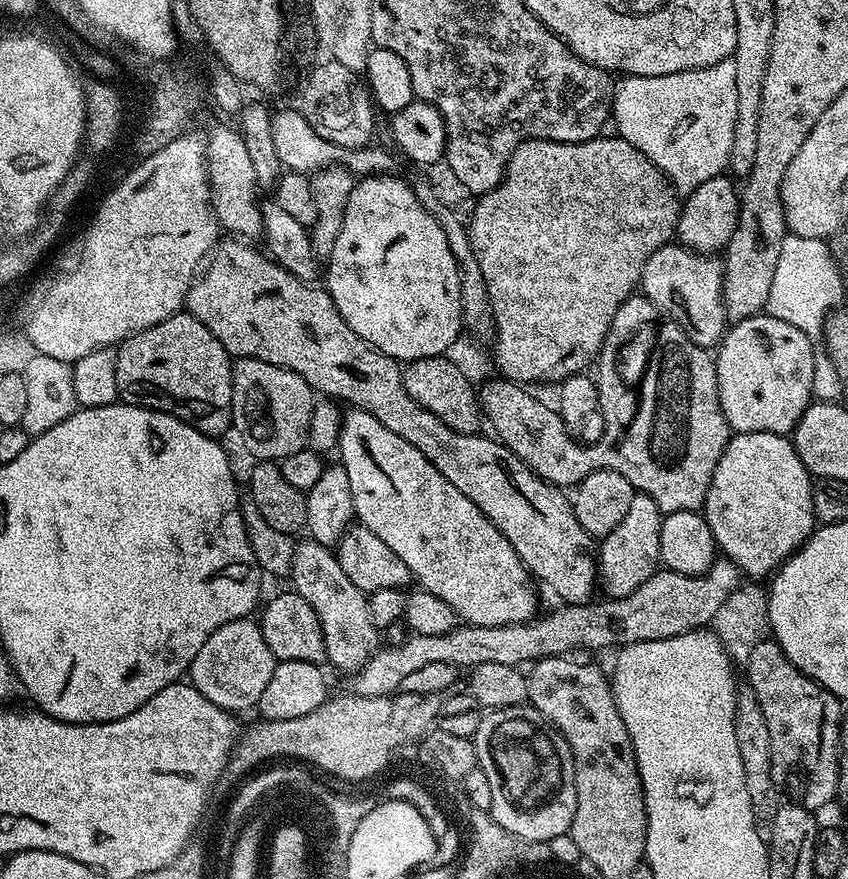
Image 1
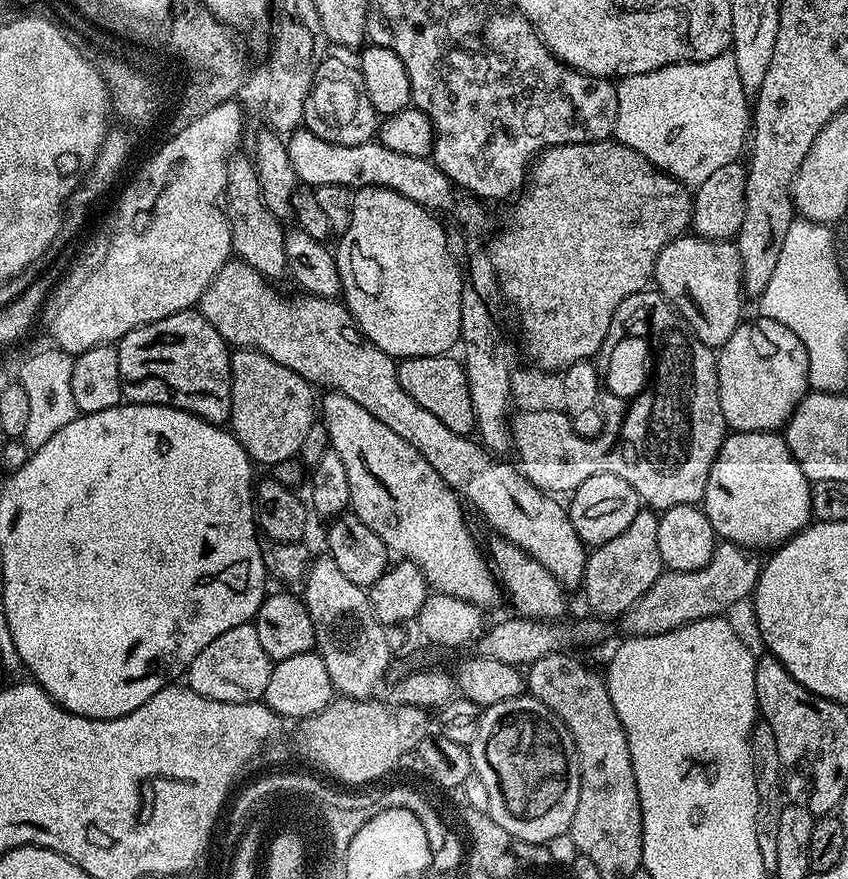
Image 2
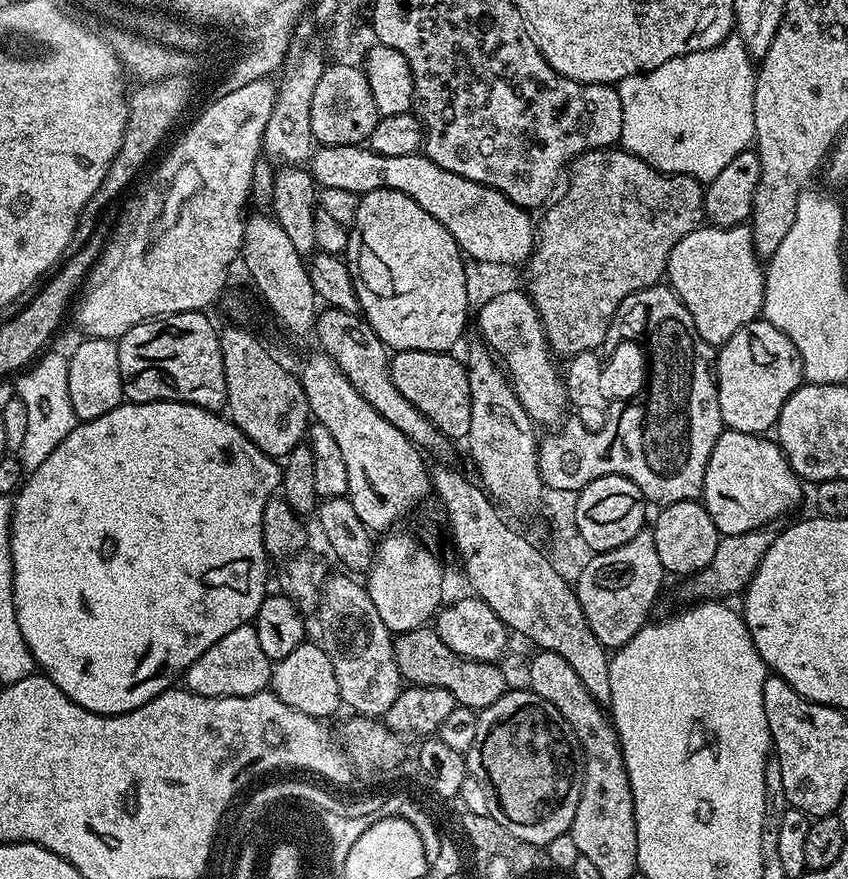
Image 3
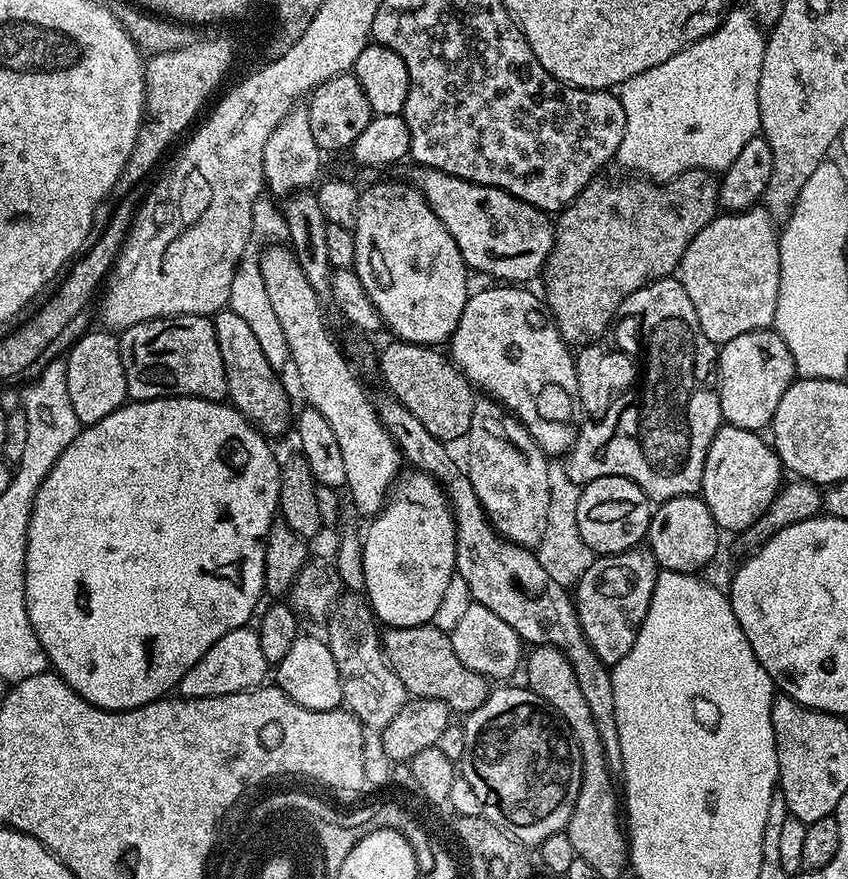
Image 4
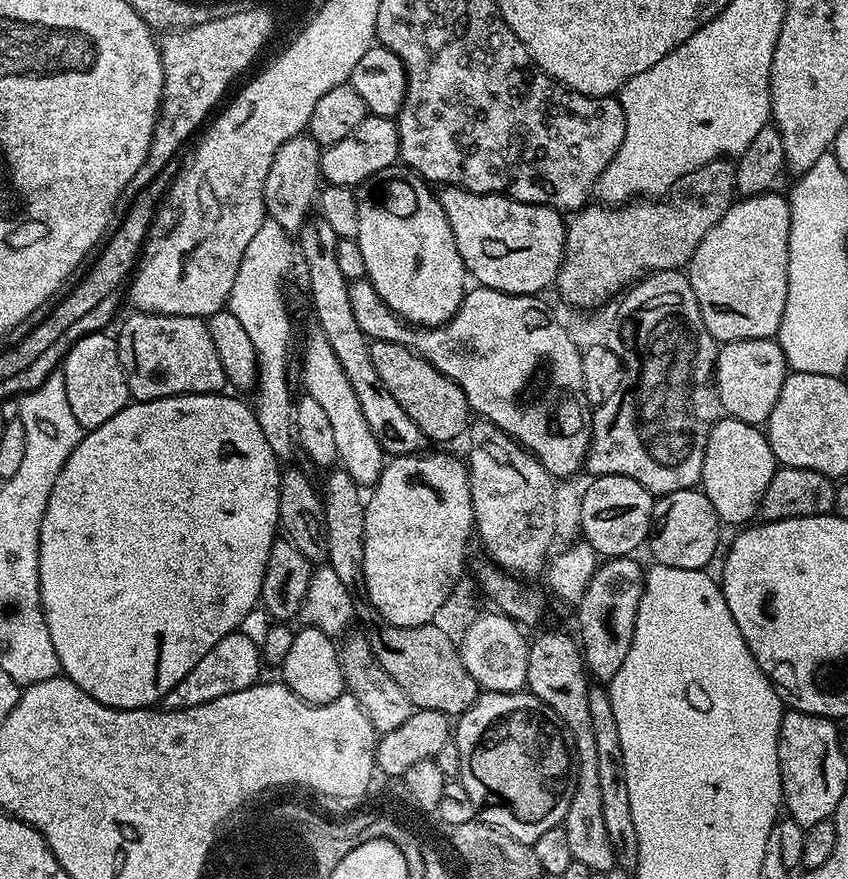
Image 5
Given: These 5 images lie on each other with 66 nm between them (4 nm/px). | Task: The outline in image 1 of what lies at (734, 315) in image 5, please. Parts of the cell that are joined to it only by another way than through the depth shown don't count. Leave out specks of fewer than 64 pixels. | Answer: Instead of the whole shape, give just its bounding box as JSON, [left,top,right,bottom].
[639,242,730,350]

